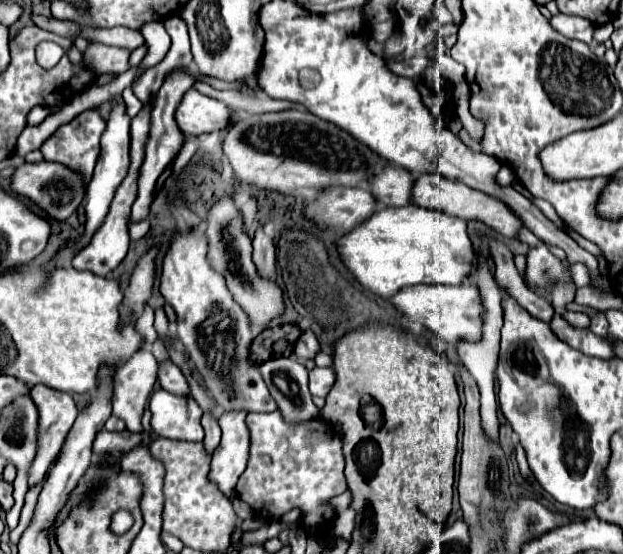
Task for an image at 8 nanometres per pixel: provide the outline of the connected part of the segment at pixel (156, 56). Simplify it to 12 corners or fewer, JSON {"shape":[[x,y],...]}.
{"shape":[[161,21],[143,23],[147,53],[135,81],[167,55],[171,37]]}

